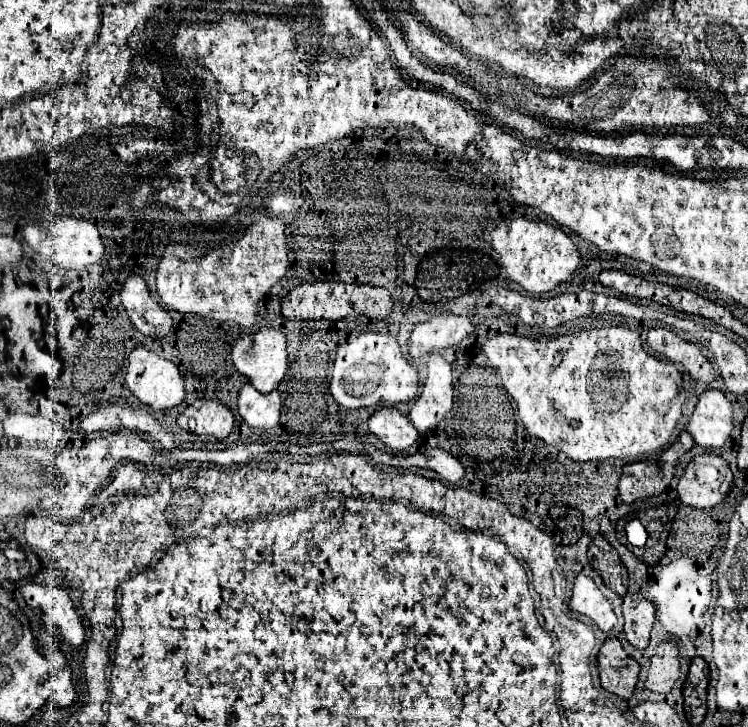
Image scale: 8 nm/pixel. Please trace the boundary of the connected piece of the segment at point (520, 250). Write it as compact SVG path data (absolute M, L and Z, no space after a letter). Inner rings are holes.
M520 217L510 219L508 225L500 223L492 231L492 247L502 257L510 279L534 295L552 291L556 285L570 281L572 273L580 269L580 253L574 241L562 229L542 221L528 221Z

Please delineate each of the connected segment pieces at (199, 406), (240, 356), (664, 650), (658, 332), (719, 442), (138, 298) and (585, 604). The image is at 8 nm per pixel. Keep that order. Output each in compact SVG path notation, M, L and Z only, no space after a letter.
M198 399L184 411L186 419L196 421L196 431L202 435L212 435L224 439L234 429L234 415L232 411L218 401L212 399Z
M262 327L254 333L244 331L240 335L240 339L236 341L234 349L232 349L232 361L236 365L236 369L260 391L260 393L268 393L272 389L276 389L280 385L280 381L284 379L284 373L288 368L286 337L280 329L274 327Z
M670 641L660 643L656 653L650 657L646 689L654 693L670 693L678 675L680 675L678 647Z
M662 327L650 329L648 345L652 351L662 353L670 361L682 363L682 367L686 369L686 373L692 379L704 381L704 383L716 379L712 363L700 353L700 349L696 345L692 345L690 341L684 341L676 333L672 333L670 329L662 329Z
M704 391L686 425L694 443L704 449L720 449L732 433L732 405L722 391Z
M132 275L124 283L124 287L120 291L120 299L122 299L122 305L124 305L132 325L142 335L160 339L160 337L168 335L168 331L172 329L170 313L150 297L150 291L140 275Z
M578 575L572 591L574 593L568 603L572 611L590 617L604 633L608 633L616 625L616 615L612 611L610 601L604 597L604 593L596 587L596 583L590 577Z

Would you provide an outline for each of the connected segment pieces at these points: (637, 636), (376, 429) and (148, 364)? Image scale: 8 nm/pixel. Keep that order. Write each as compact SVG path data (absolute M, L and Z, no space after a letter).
M628 593L622 601L622 613L626 619L624 635L636 649L646 649L654 623L654 605L640 593Z
M382 407L368 419L370 431L390 449L404 451L418 439L418 431L412 423L394 407Z
M142 345L136 347L134 351L130 351L130 355L128 355L126 385L142 403L148 403L148 406L152 407L154 411L166 411L166 409L174 409L174 407L180 407L186 403L186 383L178 371L176 363L172 363L166 357L160 357L158 353L154 353L148 347L142 347Z

